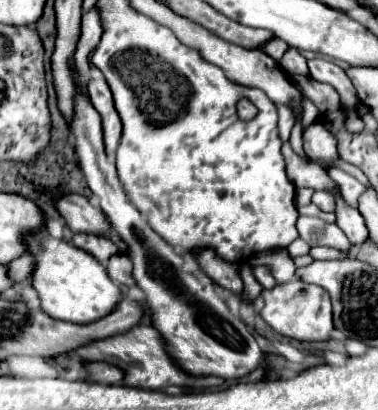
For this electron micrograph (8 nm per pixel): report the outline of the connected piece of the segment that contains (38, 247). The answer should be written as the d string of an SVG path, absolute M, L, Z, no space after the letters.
M48 231L30 235L26 243L36 259L32 285L40 295L44 313L60 321L88 325L110 315L116 309L122 295L120 287L108 277L106 267L94 257L86 255L82 249L76 249L72 243L50 237Z

